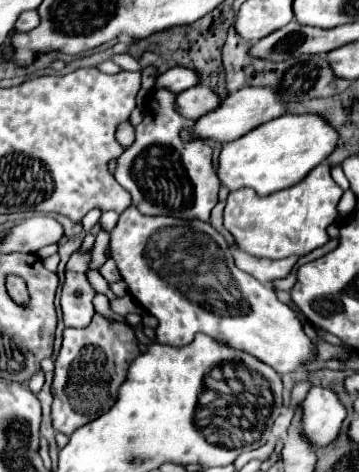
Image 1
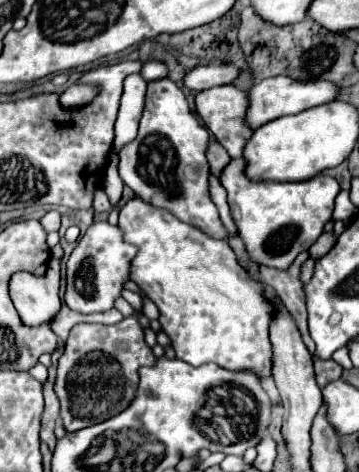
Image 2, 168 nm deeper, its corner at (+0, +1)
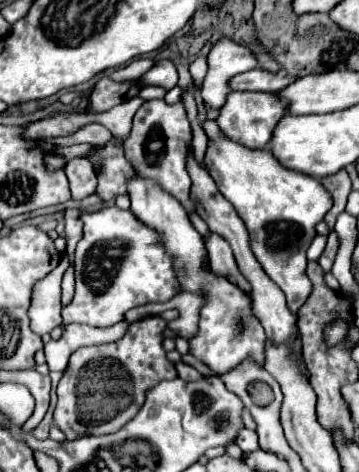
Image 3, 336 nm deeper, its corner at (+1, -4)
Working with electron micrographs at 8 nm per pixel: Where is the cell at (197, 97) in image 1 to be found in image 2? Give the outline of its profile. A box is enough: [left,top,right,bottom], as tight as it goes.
[197,86,253,158]

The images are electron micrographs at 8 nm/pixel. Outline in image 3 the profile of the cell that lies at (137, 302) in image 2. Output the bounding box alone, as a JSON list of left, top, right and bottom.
[54,315,174,439]

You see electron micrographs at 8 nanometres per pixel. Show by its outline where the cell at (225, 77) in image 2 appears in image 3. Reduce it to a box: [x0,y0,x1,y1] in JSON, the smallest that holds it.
[228,69,294,91]

